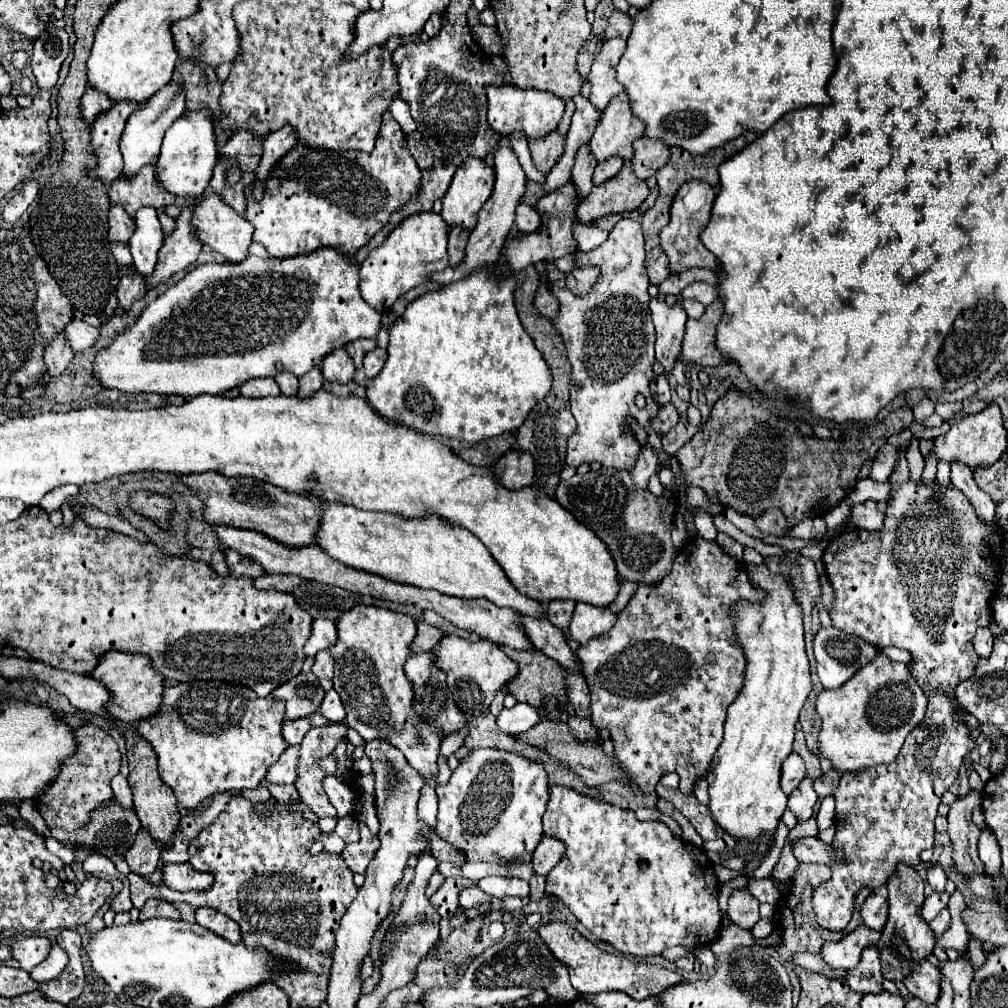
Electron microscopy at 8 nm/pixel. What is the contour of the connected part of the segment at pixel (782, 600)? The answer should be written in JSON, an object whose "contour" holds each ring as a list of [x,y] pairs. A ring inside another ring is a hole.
{"contour":[[[749,565],[747,571],[749,579],[753,581],[753,587],[765,591],[763,597],[765,601],[737,601],[731,609],[735,635],[745,655],[745,681],[737,699],[729,705],[729,717],[725,721],[725,737],[709,765],[709,773],[705,779],[709,783],[709,795],[711,795],[709,809],[713,821],[733,839],[757,841],[757,837],[761,837],[763,833],[775,837],[779,817],[787,809],[787,795],[779,787],[781,763],[791,753],[795,723],[799,719],[799,711],[805,699],[811,693],[813,683],[803,643],[803,609],[795,599],[795,589],[791,581],[781,575],[773,574],[767,569],[767,565]]]}

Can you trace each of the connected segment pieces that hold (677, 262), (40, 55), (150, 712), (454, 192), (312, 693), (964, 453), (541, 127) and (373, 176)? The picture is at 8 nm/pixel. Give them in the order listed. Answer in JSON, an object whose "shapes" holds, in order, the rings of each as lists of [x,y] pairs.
{"shapes":[[[[691,179],[679,187],[677,197],[673,199],[673,205],[671,205],[671,221],[661,231],[661,249],[669,257],[671,273],[683,273],[691,267],[703,267],[703,269],[719,271],[719,265],[721,265],[719,259],[711,251],[707,251],[699,239],[703,229],[707,227],[707,223],[711,219],[713,201],[715,201],[715,189],[701,179]]],[[[47,27],[41,37],[33,41],[31,69],[39,89],[51,89],[57,83],[61,63],[69,53],[69,37],[65,29]]],[[[109,651],[109,653],[105,653],[105,657],[101,657],[97,669],[93,671],[93,677],[97,677],[113,693],[113,701],[109,703],[109,711],[119,721],[137,723],[141,719],[153,717],[155,713],[161,713],[163,675],[153,669],[151,657],[137,655],[137,653]]],[[[467,157],[457,167],[455,177],[443,197],[441,217],[453,227],[461,225],[473,229],[477,213],[483,203],[491,197],[495,185],[495,171],[483,159]]],[[[299,673],[297,677],[289,679],[285,685],[273,691],[273,697],[287,701],[287,719],[307,717],[309,713],[317,711],[323,701],[325,691],[321,689],[317,677],[313,673]]],[[[987,405],[983,411],[975,415],[965,415],[959,421],[949,419],[949,425],[949,431],[939,435],[933,447],[933,453],[941,461],[965,461],[965,465],[969,465],[971,469],[977,469],[993,465],[1007,451],[1007,431],[1003,427],[1001,411],[997,409],[997,405]]],[[[489,85],[487,89],[489,97],[489,125],[503,135],[511,135],[513,131],[523,131],[527,137],[545,137],[545,133],[551,133],[557,129],[565,103],[549,93],[549,91],[537,91],[537,89],[517,89],[513,85]]],[[[385,113],[385,121],[381,127],[381,133],[377,137],[373,153],[325,153],[315,149],[301,149],[301,145],[295,145],[273,169],[271,177],[267,179],[265,197],[261,201],[253,201],[251,189],[247,195],[247,211],[245,219],[253,223],[255,227],[255,241],[265,245],[271,257],[295,257],[313,253],[321,247],[333,247],[343,255],[355,255],[357,249],[361,249],[375,233],[383,229],[383,225],[389,221],[391,213],[397,211],[401,205],[405,205],[409,199],[417,195],[421,181],[421,171],[413,157],[409,157],[409,151],[405,149],[405,133],[401,131],[399,123]]]]}

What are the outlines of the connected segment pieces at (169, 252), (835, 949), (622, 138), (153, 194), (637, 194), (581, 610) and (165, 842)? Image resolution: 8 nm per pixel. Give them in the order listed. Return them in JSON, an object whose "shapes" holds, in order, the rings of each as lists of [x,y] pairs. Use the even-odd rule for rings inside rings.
{"shapes":[[[[191,207],[181,209],[181,217],[177,219],[177,229],[165,239],[159,251],[159,261],[155,265],[155,271],[145,277],[147,289],[165,283],[171,275],[187,269],[197,261],[197,255],[201,251],[201,241],[197,241],[195,229],[191,225],[191,211],[193,211]]],[[[859,925],[853,933],[843,937],[841,941],[833,943],[827,941],[821,949],[821,957],[833,967],[833,969],[853,969],[861,961],[861,951],[865,947],[873,947],[879,941],[879,933],[869,929],[867,925]]],[[[619,93],[603,111],[595,135],[589,141],[589,147],[597,161],[605,161],[611,155],[631,159],[633,157],[631,143],[643,133],[645,123],[633,115],[629,107],[629,95]]],[[[155,163],[145,165],[135,175],[121,175],[117,181],[109,185],[109,199],[111,203],[119,203],[125,207],[129,215],[133,215],[141,207],[154,207],[162,209],[175,204],[177,197],[169,191],[165,191],[161,185],[157,185],[155,177]]],[[[625,161],[623,169],[615,177],[593,187],[593,191],[579,203],[577,215],[583,223],[593,223],[605,215],[637,209],[647,195],[647,183],[635,177],[631,161]]],[[[577,603],[571,625],[569,625],[569,635],[577,643],[587,643],[591,637],[607,633],[617,621],[617,613],[611,613],[609,607],[595,607],[589,603]]],[[[125,733],[127,741],[127,759],[129,759],[129,785],[133,791],[133,809],[137,811],[137,817],[141,821],[141,827],[147,829],[147,833],[165,849],[173,845],[175,831],[179,827],[179,809],[173,789],[165,785],[157,773],[157,755],[153,753],[151,745],[139,737],[137,733]]]]}

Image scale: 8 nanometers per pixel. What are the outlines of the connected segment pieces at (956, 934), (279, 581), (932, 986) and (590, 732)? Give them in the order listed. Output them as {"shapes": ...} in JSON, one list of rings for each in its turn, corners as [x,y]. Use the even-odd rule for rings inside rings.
{"shapes":[[[[953,913],[951,917],[953,917],[953,921],[951,921],[949,929],[945,931],[945,935],[939,935],[939,937],[937,937],[935,949],[933,949],[933,953],[935,953],[941,961],[947,959],[945,951],[947,951],[949,947],[955,947],[959,953],[963,953],[963,951],[967,949],[967,943],[969,943],[969,935],[967,935],[967,929],[965,929],[965,925],[963,925],[963,921],[961,921],[961,915],[959,915],[959,913]]],[[[261,575],[255,579],[257,589],[277,589],[277,591],[293,591],[301,583],[305,583],[305,579],[297,575]]],[[[923,959],[905,979],[905,987],[911,995],[919,997],[921,1001],[925,1001],[927,1005],[933,1005],[937,1001],[937,985],[939,985],[939,977],[937,977],[937,967],[933,967],[927,959]]],[[[575,715],[569,719],[569,727],[573,727],[573,733],[577,733],[577,737],[581,737],[581,739],[599,741],[599,731],[593,727],[593,723],[589,719],[581,719]]]]}

